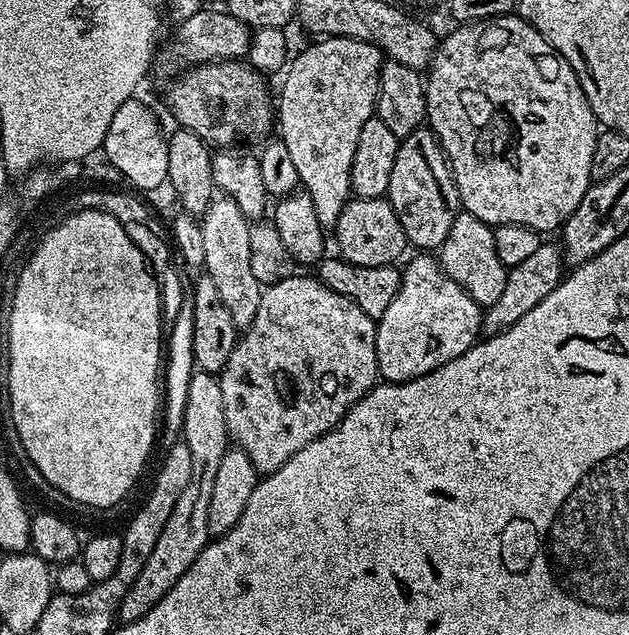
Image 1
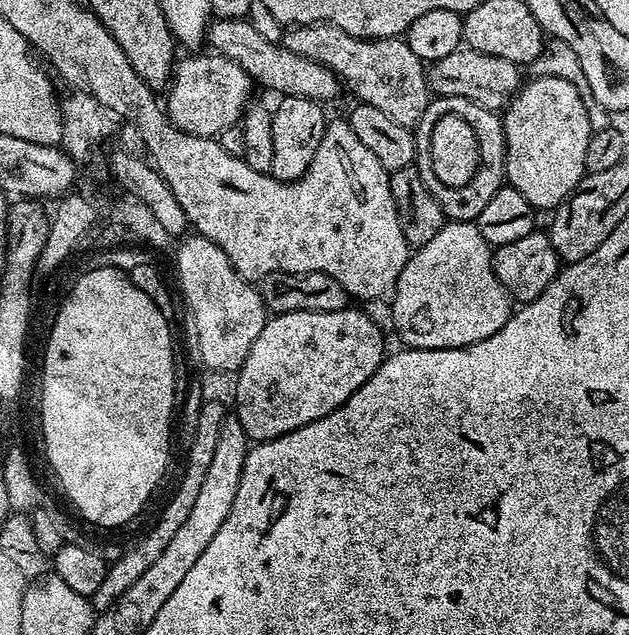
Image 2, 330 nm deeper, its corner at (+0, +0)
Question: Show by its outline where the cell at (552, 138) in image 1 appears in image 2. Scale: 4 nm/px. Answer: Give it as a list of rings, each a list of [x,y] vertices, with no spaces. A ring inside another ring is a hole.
[[[537,76],[529,79],[517,92],[516,97],[513,98],[508,107],[502,112],[502,127],[504,129],[504,162],[502,165],[503,175],[508,176],[507,183],[514,190],[518,190],[518,194],[522,194],[522,198],[526,198],[526,202],[530,202],[532,207],[537,208],[551,208],[553,210],[560,207],[573,192],[580,187],[580,181],[584,179],[586,173],[584,170],[584,163],[586,162],[586,146],[590,142],[592,133],[594,131],[590,118],[586,114],[586,106],[582,102],[582,94],[578,94],[578,90],[574,90],[574,86],[570,86],[570,82],[566,82],[562,78],[554,78],[553,76]]]

